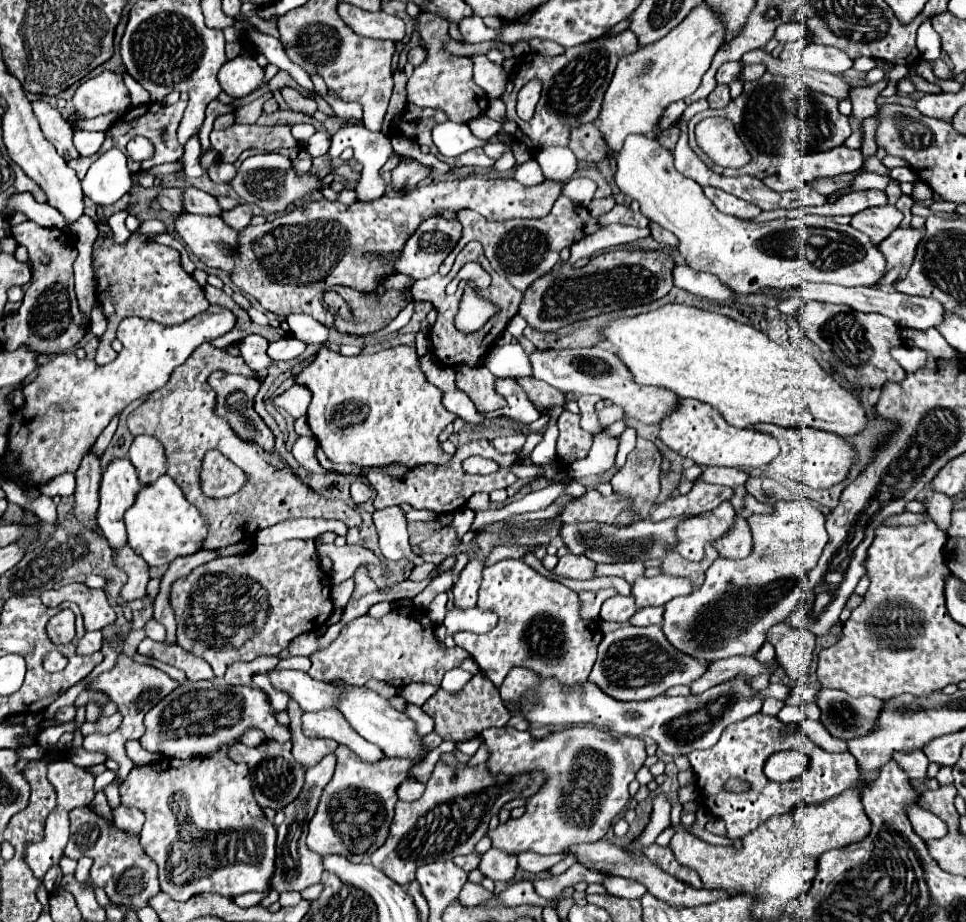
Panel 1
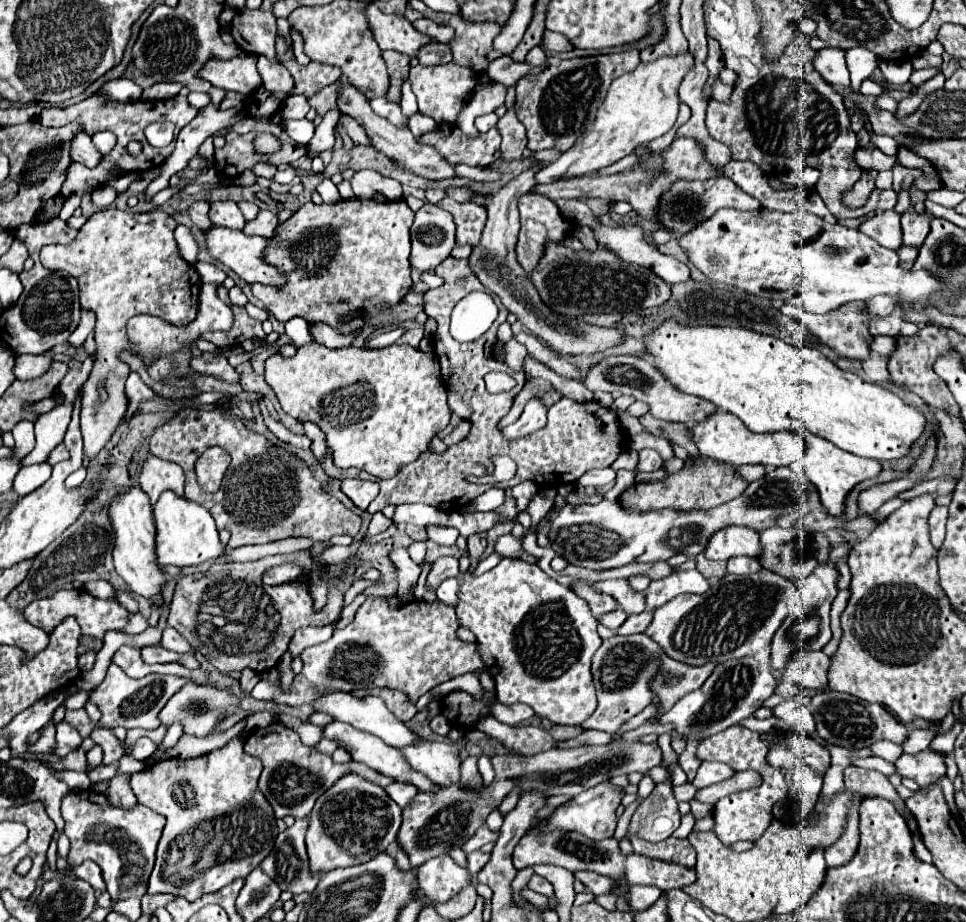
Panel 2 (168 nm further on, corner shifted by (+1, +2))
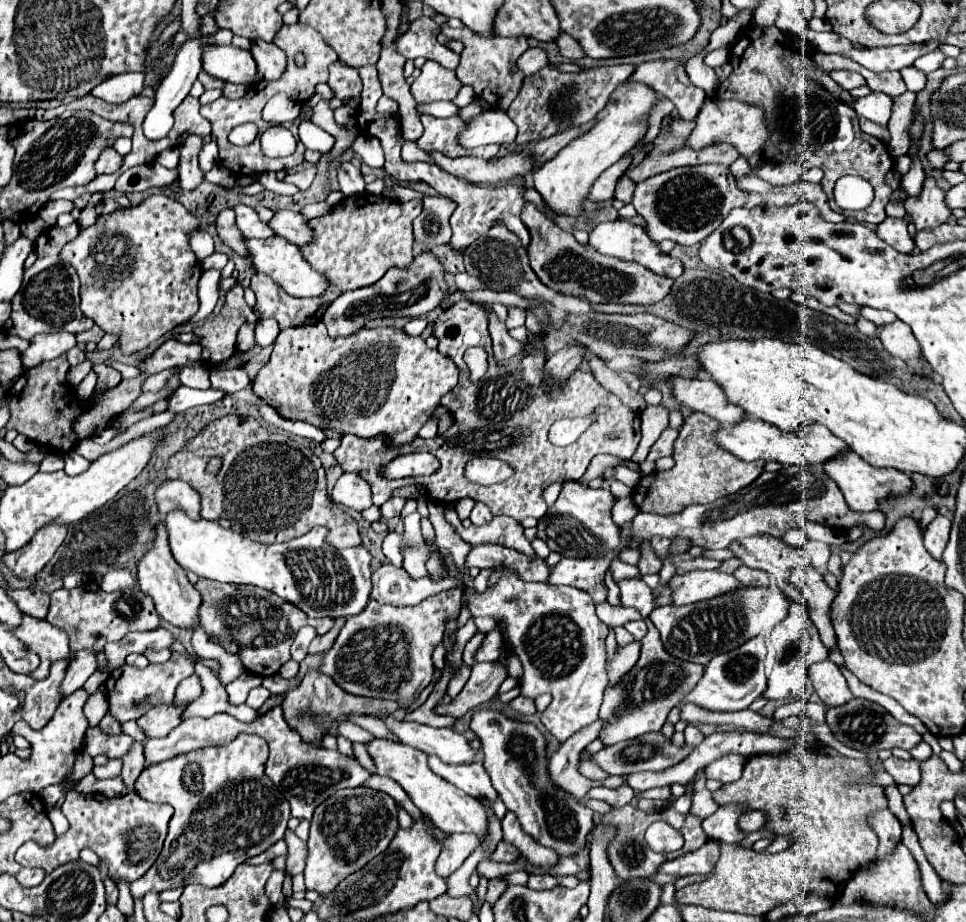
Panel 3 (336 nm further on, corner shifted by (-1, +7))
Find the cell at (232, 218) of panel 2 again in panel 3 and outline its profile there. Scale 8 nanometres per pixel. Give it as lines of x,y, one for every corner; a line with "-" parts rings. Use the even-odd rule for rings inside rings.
236,204
234,212
236,212
236,226
246,238
268,238
268,236
274,236
274,232
268,228
268,224
260,222
260,218
258,218
254,208
244,206
244,204

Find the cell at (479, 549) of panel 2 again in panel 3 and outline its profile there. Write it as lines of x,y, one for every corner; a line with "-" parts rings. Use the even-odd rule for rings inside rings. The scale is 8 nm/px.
476,502
474,510
472,510
472,514
470,514
472,524
474,524
474,526
484,526
484,524
488,524
488,520
492,520
492,518
494,518
494,516
492,516
490,508
488,508
486,504
482,504
482,502

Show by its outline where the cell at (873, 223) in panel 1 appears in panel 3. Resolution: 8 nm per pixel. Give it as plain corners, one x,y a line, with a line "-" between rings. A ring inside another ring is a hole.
886,218
882,224
878,224
876,234
890,244
892,248
896,248
898,252
910,254
914,250
914,240
908,234
908,220
906,218

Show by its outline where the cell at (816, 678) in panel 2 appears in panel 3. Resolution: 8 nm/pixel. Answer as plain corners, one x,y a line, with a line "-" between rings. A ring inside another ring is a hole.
832,660
814,662
810,666
810,680
812,680
812,686
818,692
818,696
828,706
844,704
844,702
848,702
848,698
852,698
852,692
848,688
840,668

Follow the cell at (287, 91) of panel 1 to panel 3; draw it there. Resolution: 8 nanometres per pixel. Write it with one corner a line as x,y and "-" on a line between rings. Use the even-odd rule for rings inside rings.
254,40
250,52
258,64
260,80
278,80
286,72
286,56
276,44

